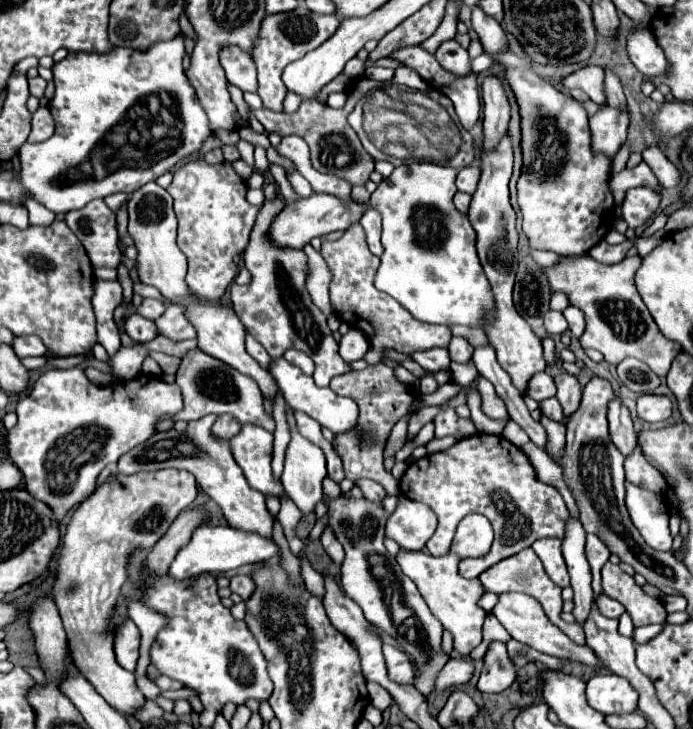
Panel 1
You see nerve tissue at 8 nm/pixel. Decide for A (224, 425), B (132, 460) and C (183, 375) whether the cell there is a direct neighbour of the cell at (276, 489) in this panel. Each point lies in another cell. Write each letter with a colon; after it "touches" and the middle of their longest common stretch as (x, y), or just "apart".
A: touches (235, 434)
B: touches (243, 471)
C: touches (258, 424)

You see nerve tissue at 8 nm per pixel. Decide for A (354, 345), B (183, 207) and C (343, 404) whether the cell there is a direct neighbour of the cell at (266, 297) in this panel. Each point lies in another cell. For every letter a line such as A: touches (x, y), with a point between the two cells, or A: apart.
A: touches (341, 356)
B: touches (251, 230)
C: touches (316, 384)

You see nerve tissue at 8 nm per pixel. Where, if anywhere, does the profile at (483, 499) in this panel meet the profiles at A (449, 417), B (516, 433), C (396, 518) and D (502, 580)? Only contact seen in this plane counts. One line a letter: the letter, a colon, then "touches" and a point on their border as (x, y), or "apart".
A: touches (468, 436)
B: touches (509, 440)
C: touches (428, 508)
D: touches (502, 560)

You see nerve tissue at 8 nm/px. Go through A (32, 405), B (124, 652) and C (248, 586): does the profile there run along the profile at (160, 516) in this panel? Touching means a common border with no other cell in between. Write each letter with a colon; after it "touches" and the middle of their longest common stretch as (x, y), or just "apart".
A: touches (83, 499)
B: touches (115, 655)
C: apart

